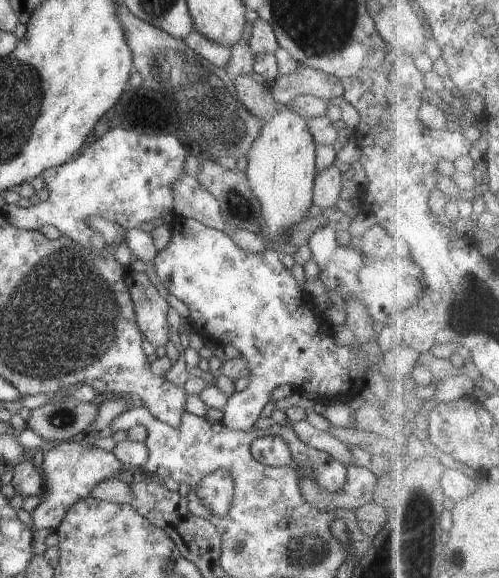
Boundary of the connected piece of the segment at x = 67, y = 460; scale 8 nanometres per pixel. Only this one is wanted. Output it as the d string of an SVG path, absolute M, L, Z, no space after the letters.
M86 439L82 441L67 440L58 443L53 449L43 452L43 459L41 470L43 471L43 477L47 479L44 491L47 499L43 499L31 513L31 521L33 521L33 527L35 527L31 546L34 555L41 556L47 550L45 539L49 534L55 532L59 523L62 523L65 513L79 499L87 498L91 493L91 489L97 487L97 483L103 483L111 477L117 478L119 473L124 470L123 465L112 452L109 453L98 447L91 447L89 440Z

